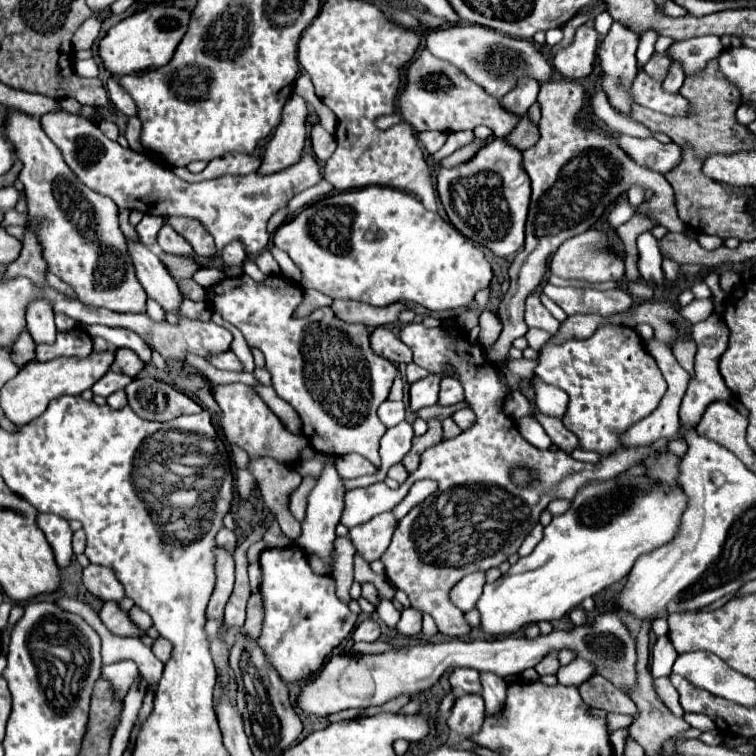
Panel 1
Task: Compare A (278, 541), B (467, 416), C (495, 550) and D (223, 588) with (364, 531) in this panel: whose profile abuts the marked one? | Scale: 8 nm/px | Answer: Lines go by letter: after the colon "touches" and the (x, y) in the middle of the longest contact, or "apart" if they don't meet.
A: apart
B: apart
C: touches (370, 519)
D: apart

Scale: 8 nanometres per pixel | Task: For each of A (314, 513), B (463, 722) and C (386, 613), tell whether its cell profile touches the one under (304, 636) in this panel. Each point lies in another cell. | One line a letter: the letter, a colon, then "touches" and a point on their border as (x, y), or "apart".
A: touches (301, 548)
B: apart
C: apart

